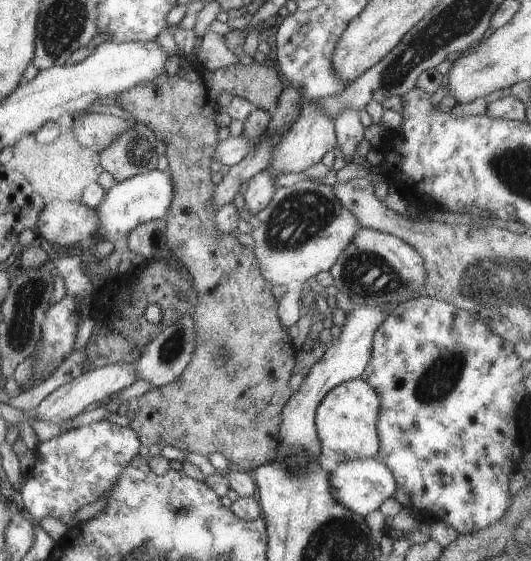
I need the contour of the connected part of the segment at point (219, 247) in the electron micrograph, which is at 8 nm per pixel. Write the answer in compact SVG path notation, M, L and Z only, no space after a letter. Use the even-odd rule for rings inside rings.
M191 60L185 67L179 66L178 72L172 77L164 71L155 80L135 84L133 88L115 96L115 104L128 113L130 120L150 126L156 138L165 144L173 185L171 204L164 216L167 238L165 250L181 262L181 266L190 275L195 292L191 312L191 325L196 332L193 355L187 366L170 383L149 389L138 398L138 407L128 427L143 446L172 446L185 454L208 455L213 451L220 452L233 468L243 471L268 464L276 458L280 438L277 428L281 410L292 394L288 380L297 351L289 340L287 328L277 316L278 302L271 294L272 286L262 278L251 248L241 245L234 234L221 236L213 228L216 211L209 204L214 187L210 181L209 164L218 142L218 126L213 122L213 116L217 105L215 100L223 90L233 97L245 98L254 107L267 111L277 102L284 85L274 63L262 61L242 65L235 60L225 68L207 70L201 62Z

